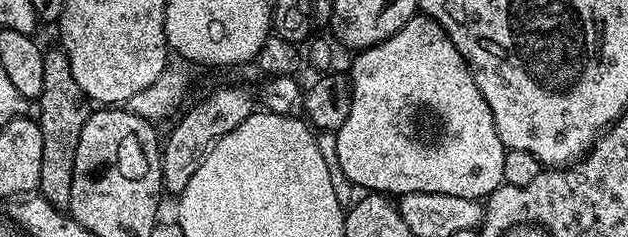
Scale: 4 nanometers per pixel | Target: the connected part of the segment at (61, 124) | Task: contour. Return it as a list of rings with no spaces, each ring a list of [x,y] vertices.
[[[60,49],[45,51],[43,61],[43,93],[36,100],[35,118],[43,133],[43,169],[39,194],[52,207],[68,208],[71,201],[71,177],[75,177],[75,149],[79,149],[79,136],[91,114],[91,101],[79,89],[71,71],[71,61]]]

